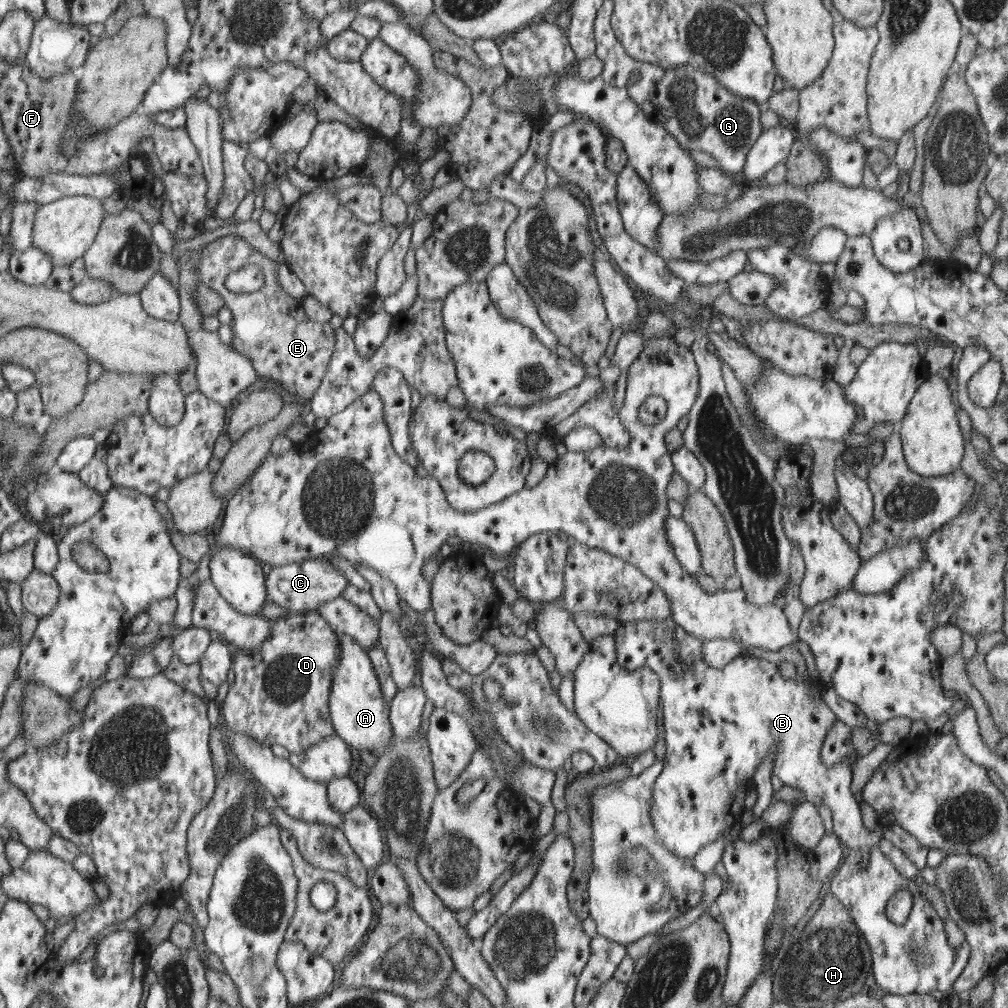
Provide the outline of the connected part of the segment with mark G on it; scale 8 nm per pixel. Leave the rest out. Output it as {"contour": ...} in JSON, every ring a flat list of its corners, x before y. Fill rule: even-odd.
{"contour":[[610,12,610,18,606,24,594,23,594,35,597,42,595,56,604,62,600,79,608,84,616,85,616,88,624,88,629,96,640,105,640,108,650,118,657,118,660,124,664,124,679,144,688,151,698,150,710,154,721,170,726,172,742,172,746,164,746,156,756,142,756,138,762,135,760,128,760,110,756,106,756,100,736,96,728,88,720,86,708,72,702,72,698,68,684,64,679,67,662,68,644,61,637,61,623,47,615,30,611,28,611,18,614,12]]}

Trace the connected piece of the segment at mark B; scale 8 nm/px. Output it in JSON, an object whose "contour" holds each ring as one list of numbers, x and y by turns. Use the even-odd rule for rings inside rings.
{"contour":[[671,618,619,624,612,635,617,641,619,663,625,669,633,671,642,667,651,668,658,673,662,682,659,697,666,728,666,758,661,775,655,781,651,819,655,824,656,836,669,852,681,858,692,859,740,820,748,806,747,793,755,788,753,777,764,759,773,752,773,747,775,758,771,764,771,774,779,777,784,785,801,789,802,800,817,807,826,804,832,812,833,832,838,836,840,844,859,850,860,855,866,856,871,854,871,848,879,847,882,836,864,826,859,804,850,790,853,770,848,758,836,762,831,768,822,763,824,740,839,719,824,703,822,693,814,693,806,672,798,672,796,676,786,679,776,664,764,658,748,658,746,655,732,659,726,667,710,667,703,655,703,644,706,642,686,632]]}

